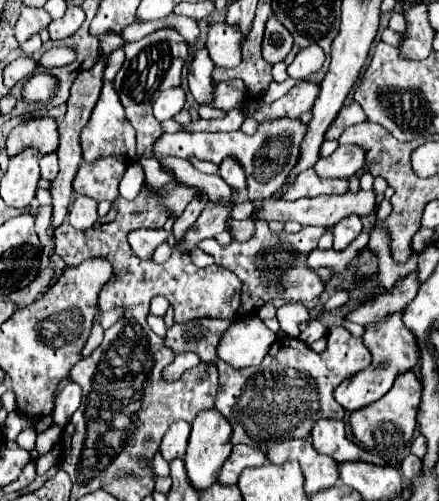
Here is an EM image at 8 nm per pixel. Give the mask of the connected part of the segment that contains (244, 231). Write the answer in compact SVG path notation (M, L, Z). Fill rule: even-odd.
M250 219L232 221L232 233L234 233L236 241L248 241L250 237L254 237L254 223Z

